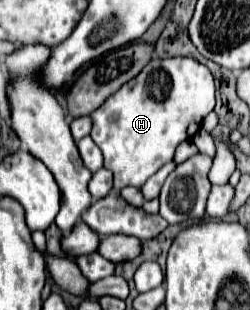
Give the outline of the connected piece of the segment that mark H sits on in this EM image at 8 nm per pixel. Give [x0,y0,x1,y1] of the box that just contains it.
[92,58,214,190]

